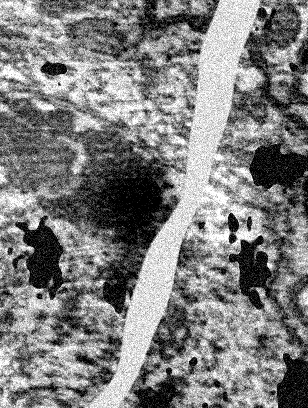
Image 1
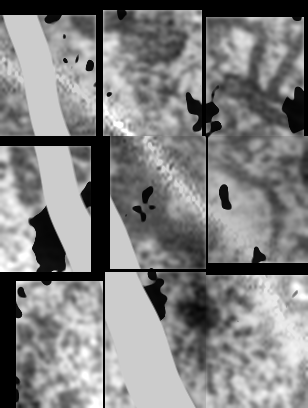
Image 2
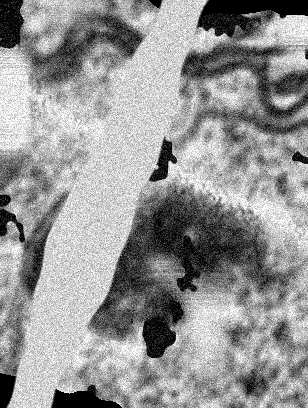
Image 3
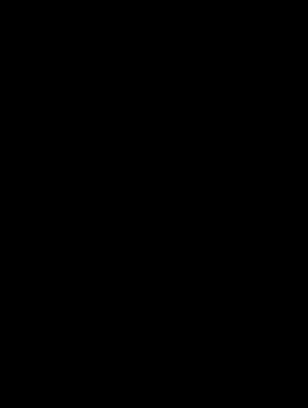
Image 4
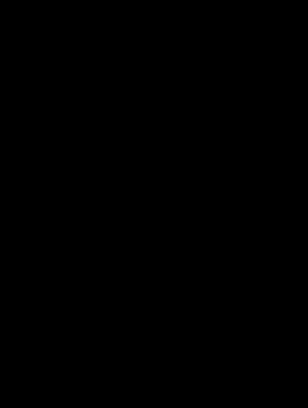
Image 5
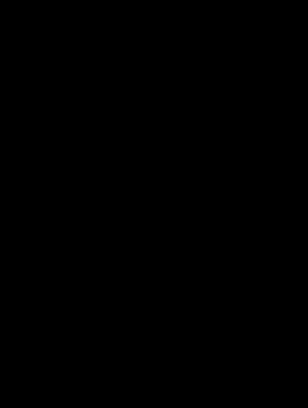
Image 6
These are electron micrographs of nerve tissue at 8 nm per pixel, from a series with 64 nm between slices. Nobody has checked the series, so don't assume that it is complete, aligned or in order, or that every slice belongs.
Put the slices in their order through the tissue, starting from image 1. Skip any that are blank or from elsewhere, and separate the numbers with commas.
1, 2, 3

